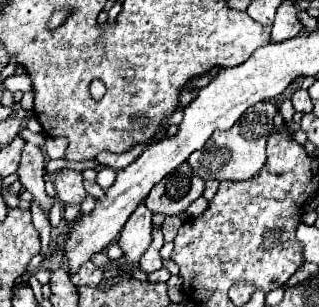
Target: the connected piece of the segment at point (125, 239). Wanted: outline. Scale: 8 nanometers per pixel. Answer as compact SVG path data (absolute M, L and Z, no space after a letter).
M141 202L119 234L119 246L125 252L123 262L131 264L133 268L139 264L139 258L151 244L151 216L153 212Z

